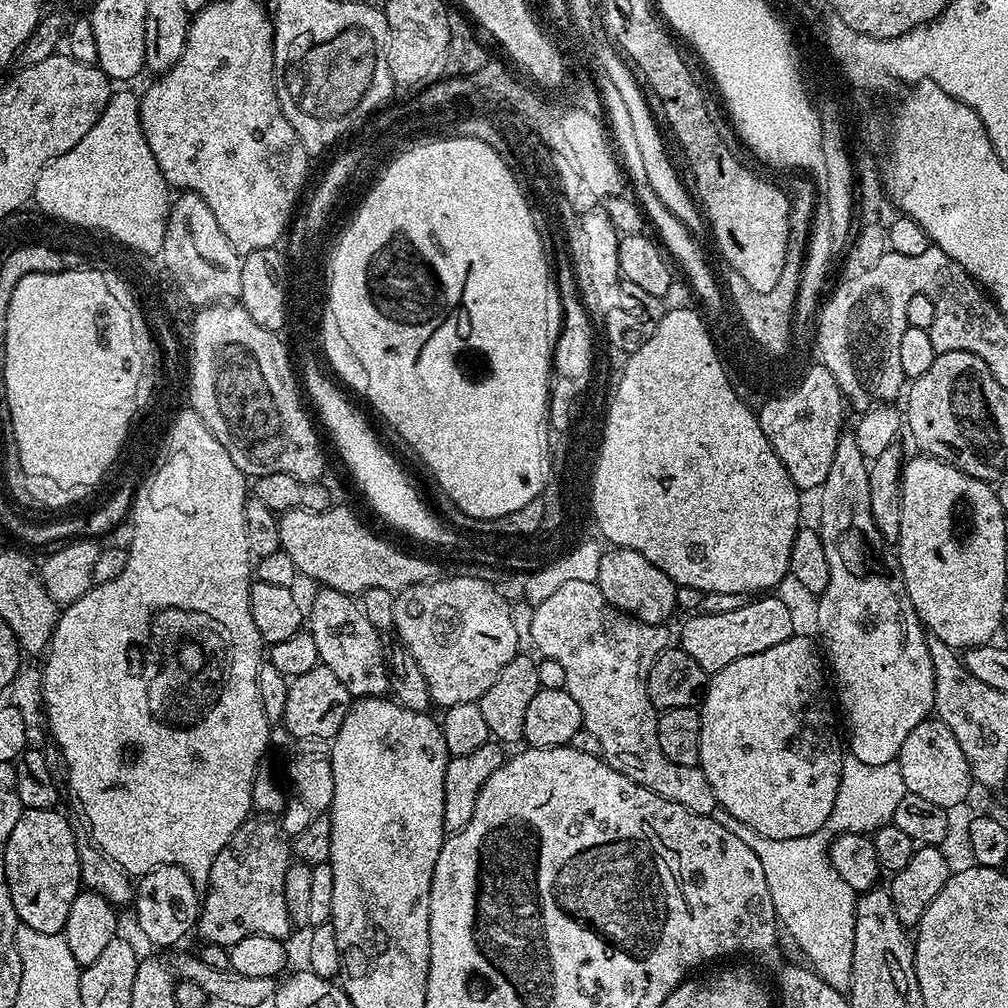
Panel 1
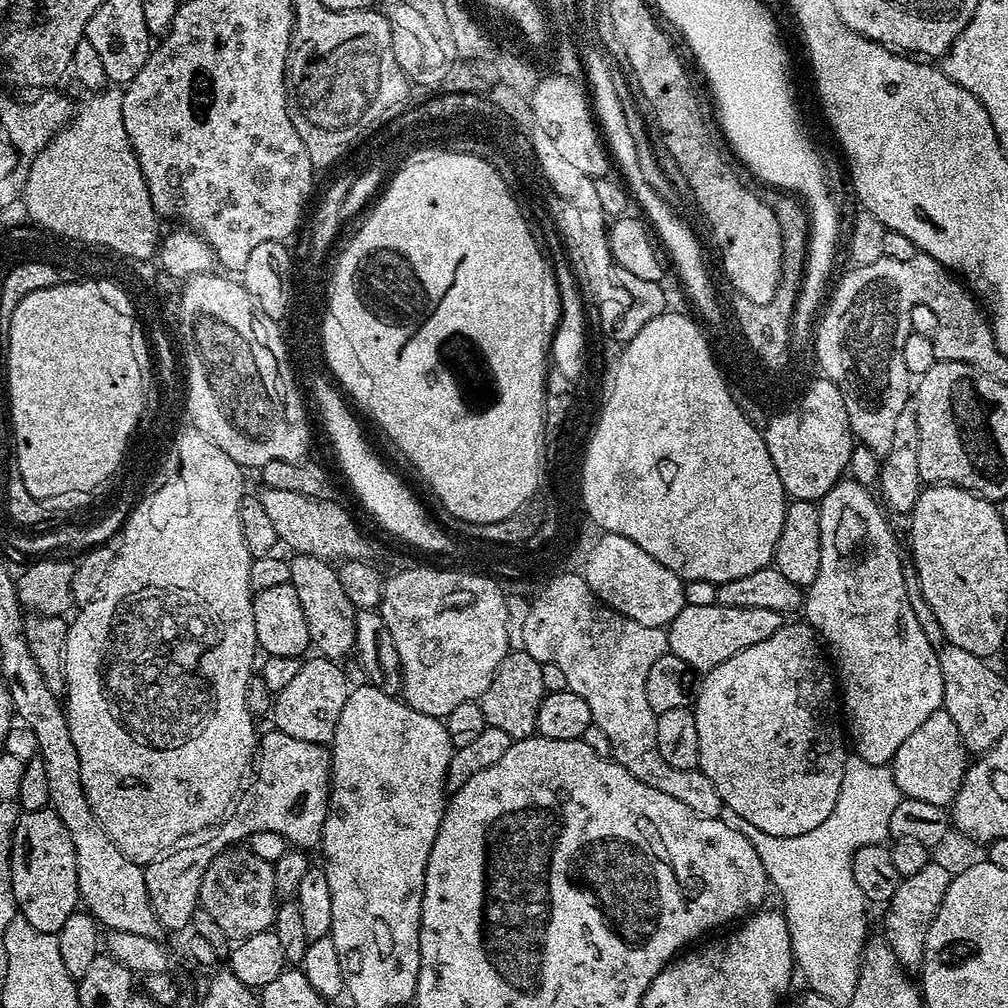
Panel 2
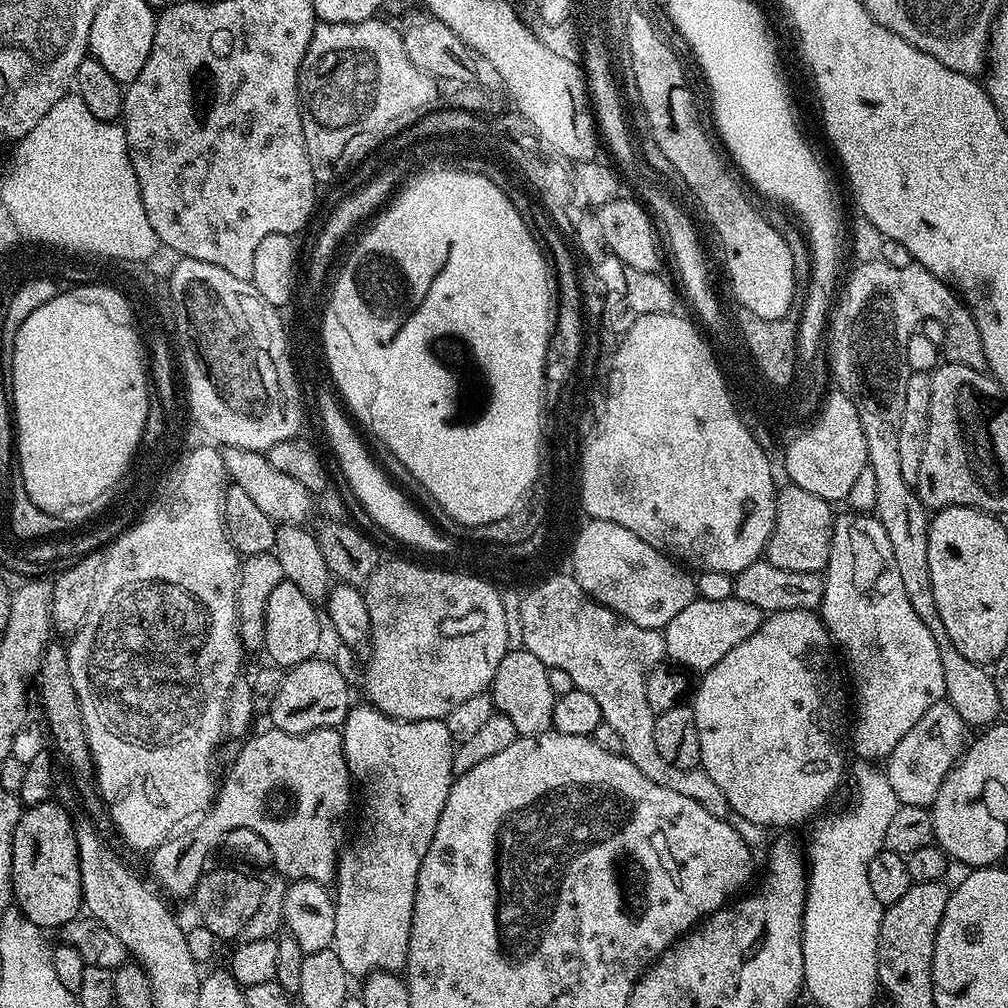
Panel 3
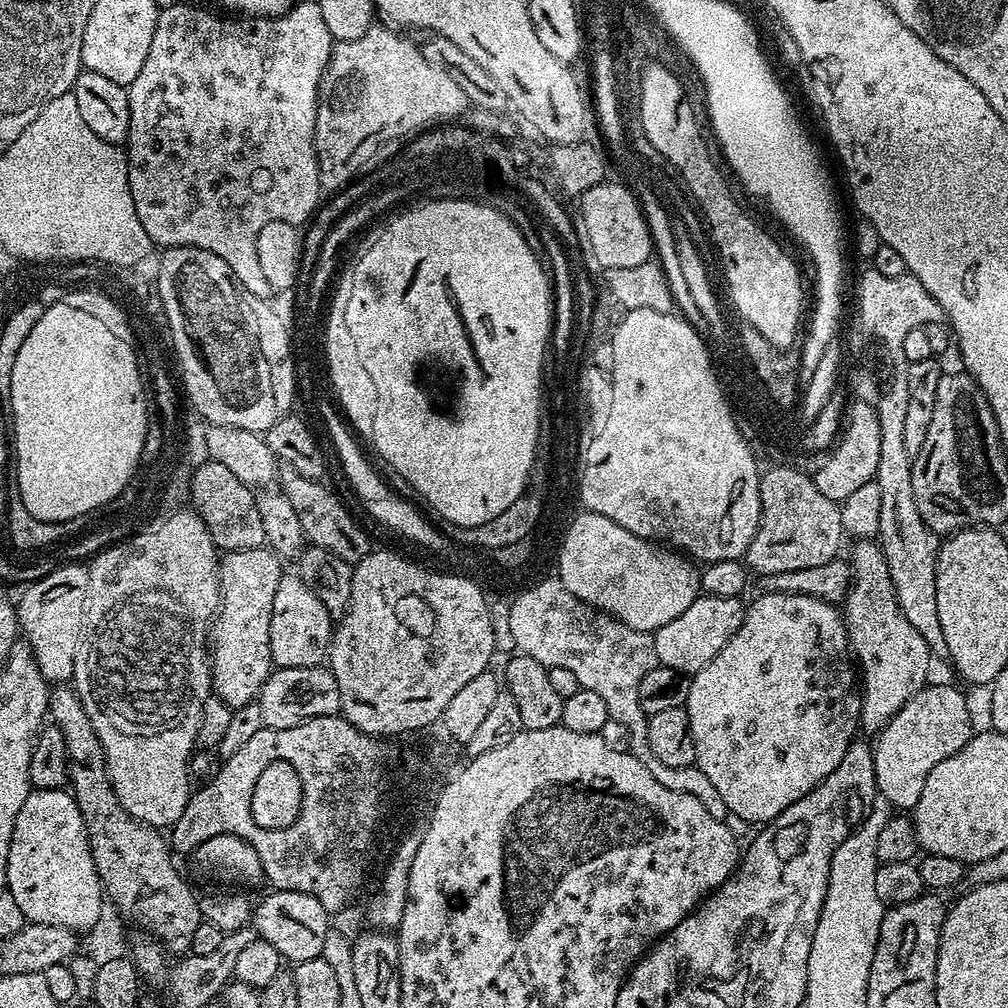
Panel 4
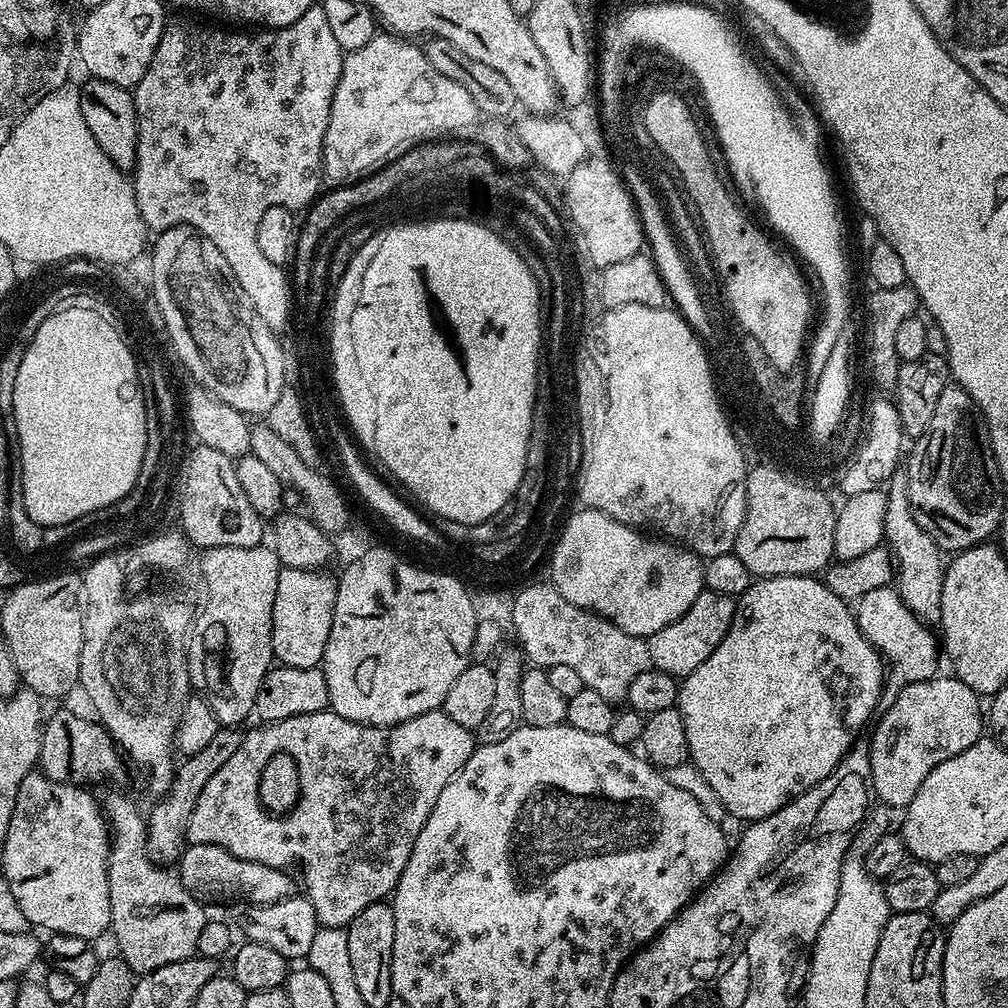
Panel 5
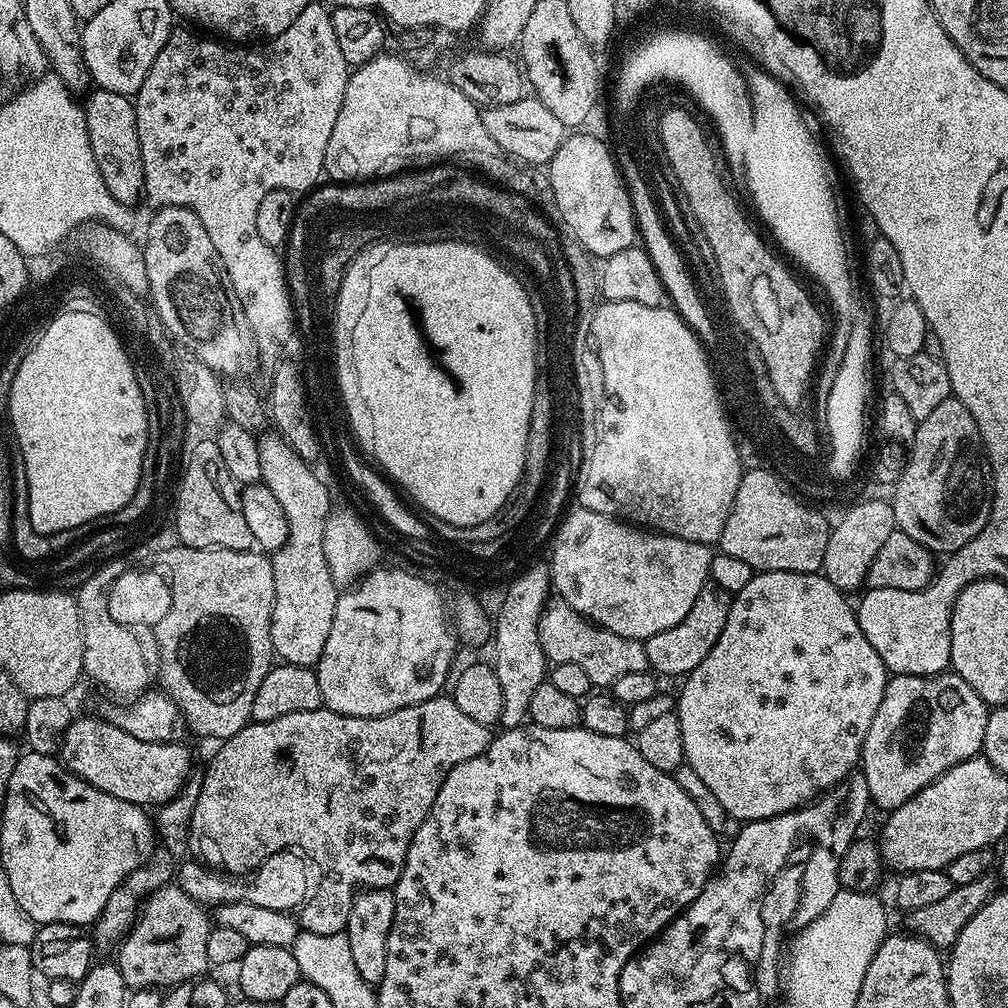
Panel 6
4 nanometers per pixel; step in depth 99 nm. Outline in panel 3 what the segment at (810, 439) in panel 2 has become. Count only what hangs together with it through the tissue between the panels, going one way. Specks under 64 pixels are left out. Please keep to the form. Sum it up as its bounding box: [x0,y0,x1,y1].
[784,390,868,502]

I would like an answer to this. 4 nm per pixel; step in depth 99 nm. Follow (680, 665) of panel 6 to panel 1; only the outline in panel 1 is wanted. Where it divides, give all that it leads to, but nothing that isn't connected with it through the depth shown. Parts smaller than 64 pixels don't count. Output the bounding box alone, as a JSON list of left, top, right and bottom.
[678,594,797,673]

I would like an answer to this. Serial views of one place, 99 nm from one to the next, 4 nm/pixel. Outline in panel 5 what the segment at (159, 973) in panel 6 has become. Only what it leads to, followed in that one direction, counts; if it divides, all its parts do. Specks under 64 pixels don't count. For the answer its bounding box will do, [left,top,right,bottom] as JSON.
[102,792,206,973]

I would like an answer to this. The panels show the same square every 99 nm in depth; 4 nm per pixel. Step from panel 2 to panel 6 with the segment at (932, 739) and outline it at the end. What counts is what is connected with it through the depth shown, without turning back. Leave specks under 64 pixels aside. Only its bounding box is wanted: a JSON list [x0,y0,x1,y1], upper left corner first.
[862,670,989,810]

